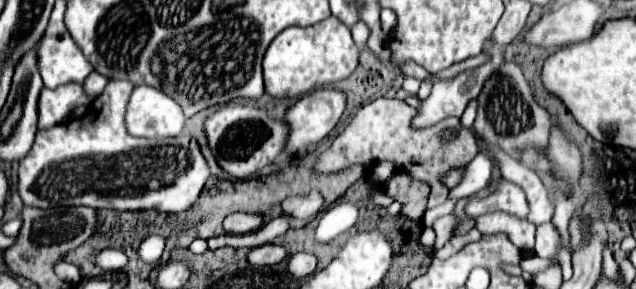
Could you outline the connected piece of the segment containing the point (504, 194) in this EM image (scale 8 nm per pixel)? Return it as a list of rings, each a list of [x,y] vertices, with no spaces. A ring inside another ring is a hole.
[[[500,176],[494,192],[490,192],[484,198],[474,198],[466,204],[466,214],[486,214],[486,212],[496,212],[504,210],[510,214],[516,214],[518,218],[528,216],[528,202],[520,186],[508,182],[506,178]]]

